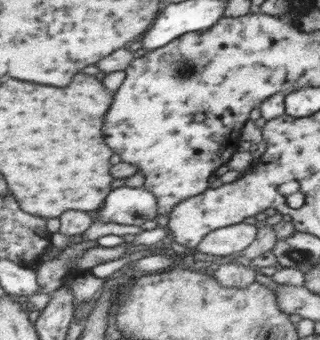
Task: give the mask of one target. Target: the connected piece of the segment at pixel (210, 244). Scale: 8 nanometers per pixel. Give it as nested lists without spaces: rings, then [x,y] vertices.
[[[244,222],[215,229],[197,245],[199,257],[224,259],[238,256],[256,239],[257,228]]]

